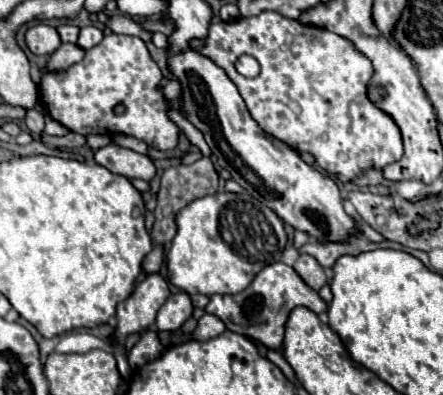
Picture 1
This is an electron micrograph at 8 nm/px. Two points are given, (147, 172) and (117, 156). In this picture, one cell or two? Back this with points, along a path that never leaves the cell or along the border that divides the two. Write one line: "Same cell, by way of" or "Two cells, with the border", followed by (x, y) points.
Same cell, by way of (133, 174)

